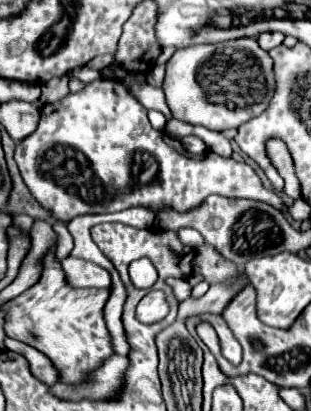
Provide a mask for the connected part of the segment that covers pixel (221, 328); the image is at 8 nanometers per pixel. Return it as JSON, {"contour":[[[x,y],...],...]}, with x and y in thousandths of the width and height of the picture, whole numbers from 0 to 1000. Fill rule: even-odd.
{"contour":[[[650,762],[650,776],[662,776],[662,781],[688,796],[688,805],[695,805],[695,815],[701,815],[701,825],[707,825],[714,864],[720,864],[740,883],[765,888],[765,883],[778,878],[778,844],[746,813],[746,805],[740,805],[740,796],[727,791],[727,781],[720,781],[707,766],[688,766],[688,762]]]}

